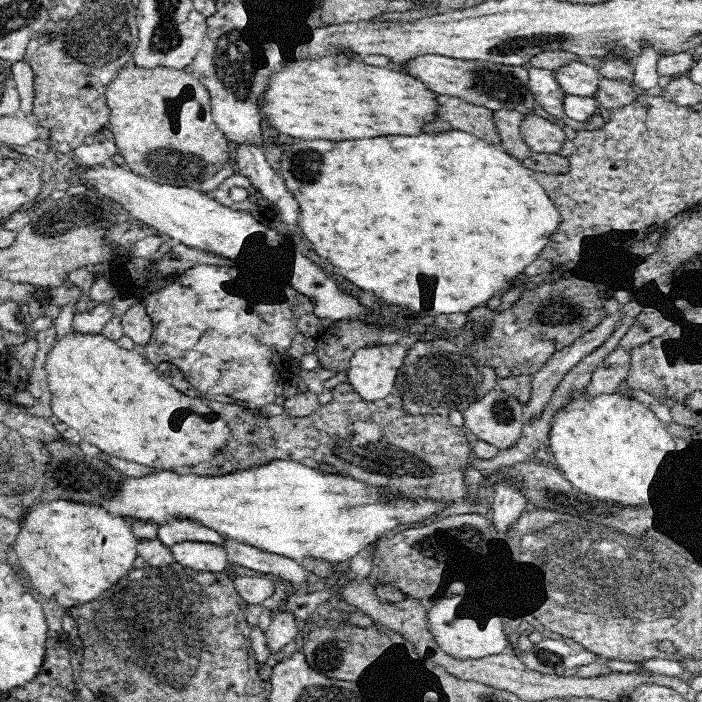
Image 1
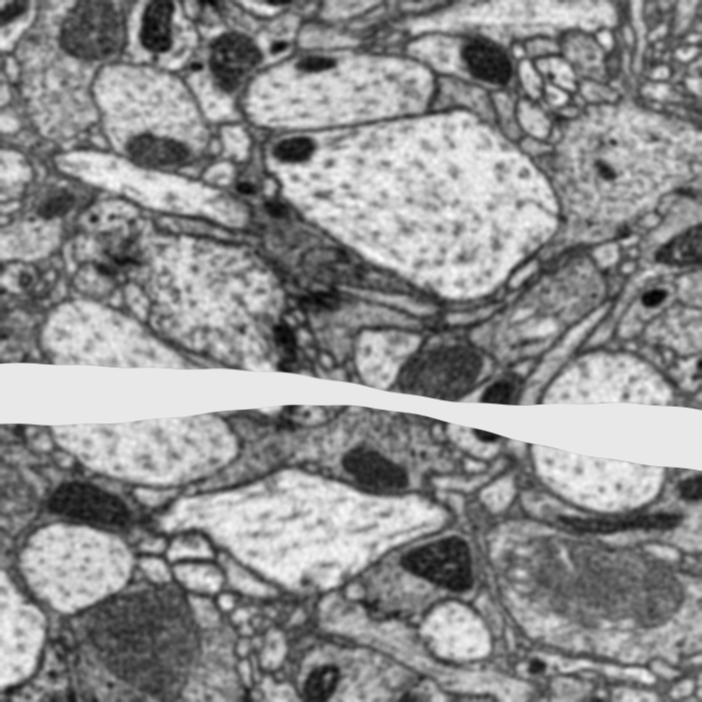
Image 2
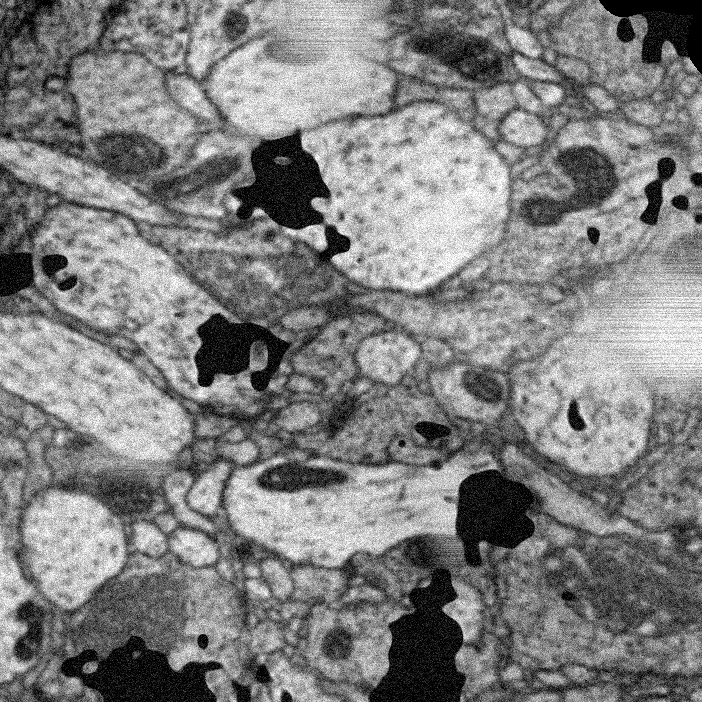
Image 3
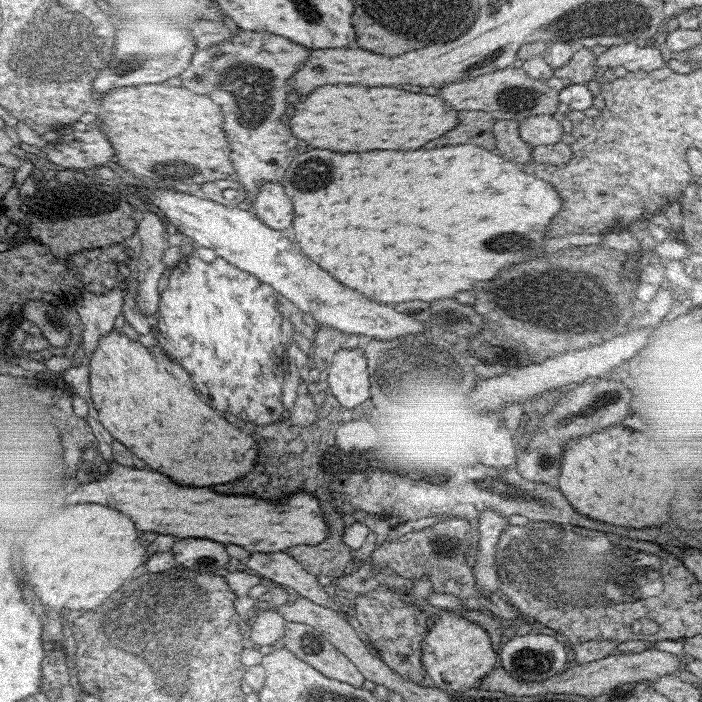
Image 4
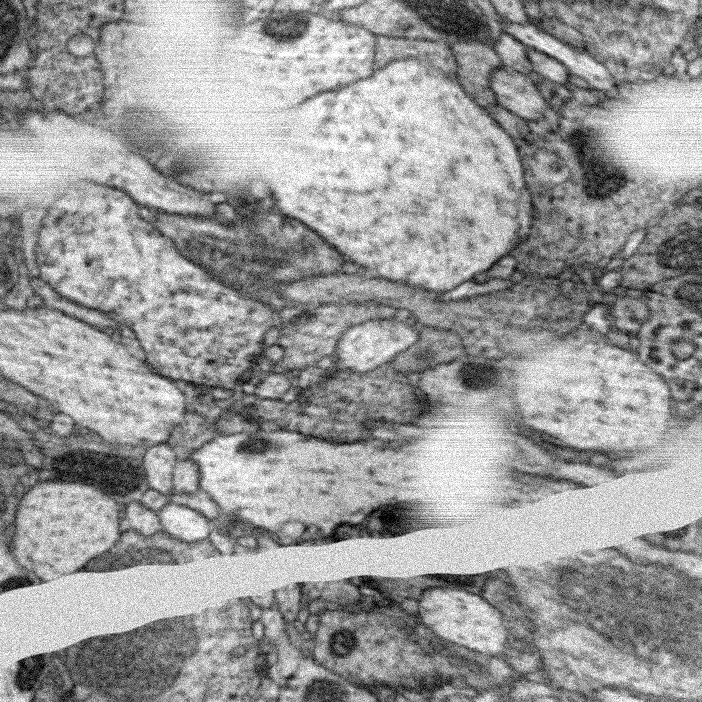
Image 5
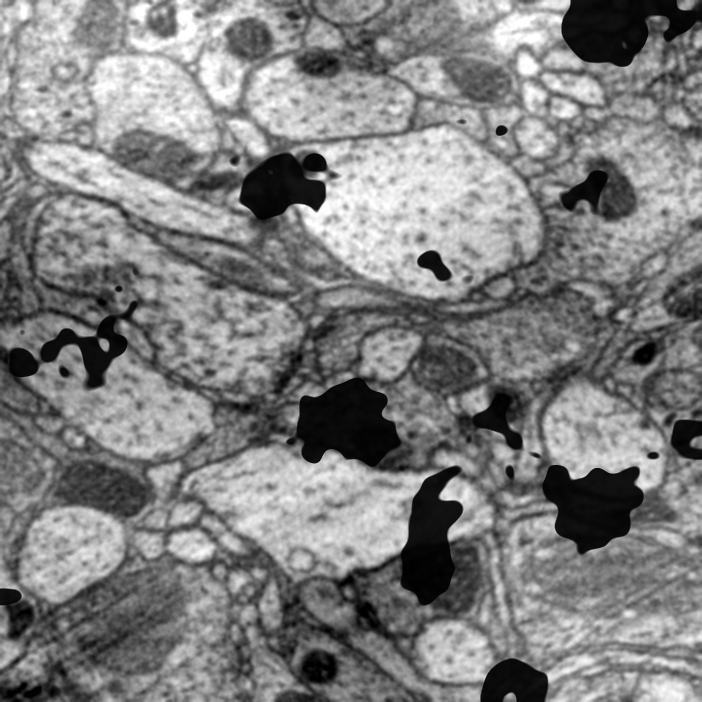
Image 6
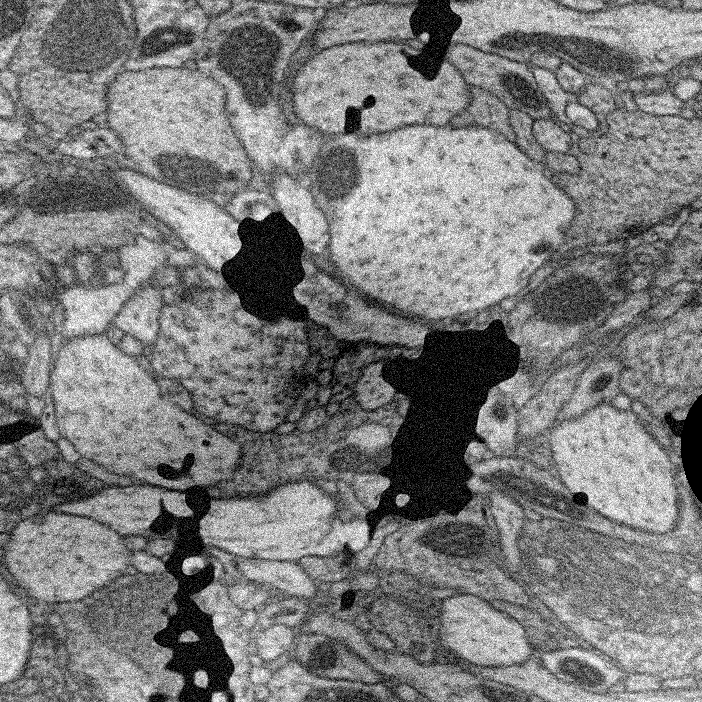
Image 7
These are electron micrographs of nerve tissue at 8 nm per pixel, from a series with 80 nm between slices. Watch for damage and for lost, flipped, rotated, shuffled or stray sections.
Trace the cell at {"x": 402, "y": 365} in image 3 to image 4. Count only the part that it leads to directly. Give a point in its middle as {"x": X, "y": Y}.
{"x": 349, "y": 379}

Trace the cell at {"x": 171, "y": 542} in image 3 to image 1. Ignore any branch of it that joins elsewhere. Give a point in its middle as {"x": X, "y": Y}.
{"x": 204, "y": 557}

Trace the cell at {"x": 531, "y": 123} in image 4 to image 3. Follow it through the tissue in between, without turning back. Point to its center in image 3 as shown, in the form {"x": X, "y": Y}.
{"x": 522, "y": 129}

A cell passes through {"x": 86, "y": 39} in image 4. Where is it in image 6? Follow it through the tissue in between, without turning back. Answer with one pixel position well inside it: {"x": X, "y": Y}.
{"x": 74, "y": 24}

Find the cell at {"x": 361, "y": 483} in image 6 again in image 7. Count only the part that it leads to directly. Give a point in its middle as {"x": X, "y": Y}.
{"x": 291, "y": 523}

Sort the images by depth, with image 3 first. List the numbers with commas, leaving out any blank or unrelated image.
3, 5, 6, 2, 1, 7, 4

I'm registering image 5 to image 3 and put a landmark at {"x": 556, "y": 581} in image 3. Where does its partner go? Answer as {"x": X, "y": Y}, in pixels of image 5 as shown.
{"x": 589, "y": 606}

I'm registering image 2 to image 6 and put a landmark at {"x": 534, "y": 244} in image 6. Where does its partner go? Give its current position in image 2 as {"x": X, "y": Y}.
{"x": 545, "y": 220}

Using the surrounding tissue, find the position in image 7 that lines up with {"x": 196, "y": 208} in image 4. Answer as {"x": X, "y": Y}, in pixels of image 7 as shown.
{"x": 220, "y": 228}

